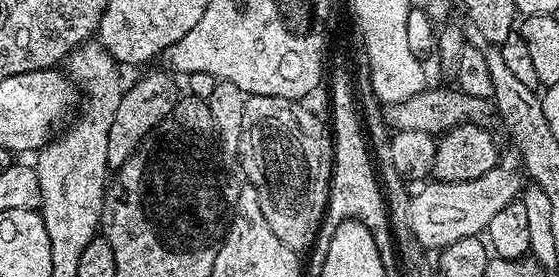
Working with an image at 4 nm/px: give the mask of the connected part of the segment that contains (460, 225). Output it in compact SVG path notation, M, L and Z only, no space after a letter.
M498 167L487 171L487 175L479 175L479 179L474 181L447 183L433 179L418 189L421 190L418 193L416 190L409 199L409 226L415 239L419 239L419 243L427 251L440 251L446 245L455 243L455 239L484 234L491 219L495 219L495 215L499 215L503 207L518 200L523 181L511 170Z

